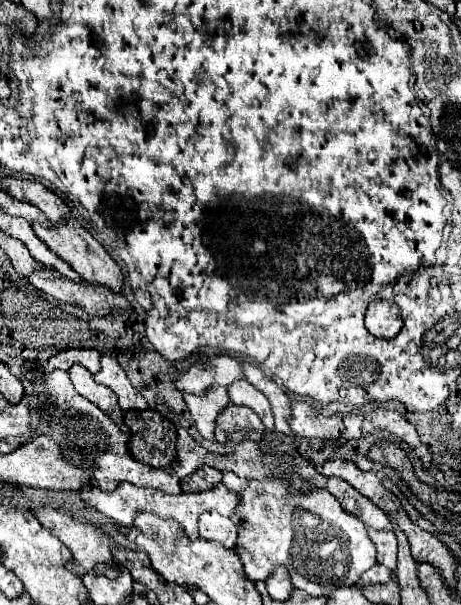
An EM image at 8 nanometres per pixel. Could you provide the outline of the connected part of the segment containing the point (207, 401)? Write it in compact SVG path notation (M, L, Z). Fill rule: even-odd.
M211 387L205 395L185 395L185 403L195 419L199 433L213 441L215 439L215 423L217 415L229 407L229 395L225 387Z

